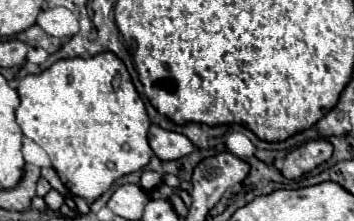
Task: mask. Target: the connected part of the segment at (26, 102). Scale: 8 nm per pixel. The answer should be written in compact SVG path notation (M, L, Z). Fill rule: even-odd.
M111 51L87 59L83 57L61 59L37 75L23 77L19 81L17 93L21 97L21 105L17 109L19 127L29 139L33 139L37 145L41 145L47 151L55 171L67 183L69 193L83 197L87 203L93 203L93 199L103 195L113 185L115 179L143 169L153 157L153 151L147 141L151 119L145 111L141 97L137 95L131 83L125 63ZM117 73L121 73L119 91L111 87L111 81Z

